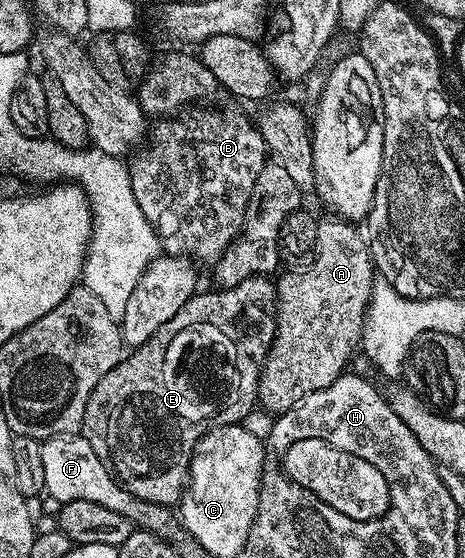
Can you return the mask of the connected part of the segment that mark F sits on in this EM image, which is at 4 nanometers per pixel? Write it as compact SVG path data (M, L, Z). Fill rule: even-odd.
M83 434L47 439L40 445L40 453L44 469L44 488L51 500L59 504L75 499L94 501L106 509L114 509L114 513L126 517L137 528L161 537L167 536L167 531L172 527L168 520L169 508L159 507L157 503L147 503L145 499L136 499L126 488L120 486L120 480L108 470L98 453L94 453L90 441Z

